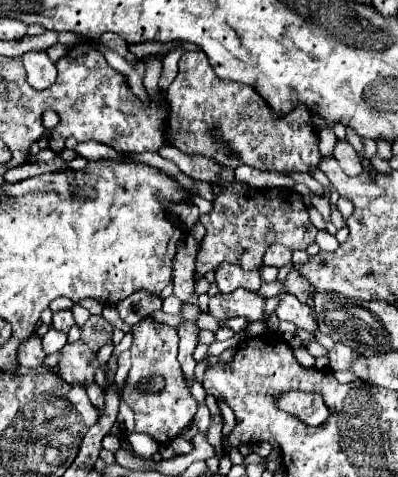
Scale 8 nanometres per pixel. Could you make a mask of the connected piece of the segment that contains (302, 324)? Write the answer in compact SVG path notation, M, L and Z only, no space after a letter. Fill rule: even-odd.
M286 294L282 298L280 306L276 308L276 314L280 320L290 320L302 330L308 330L308 332L318 330L318 322L316 318L312 318L312 306L302 304L298 298L292 298L292 294Z

